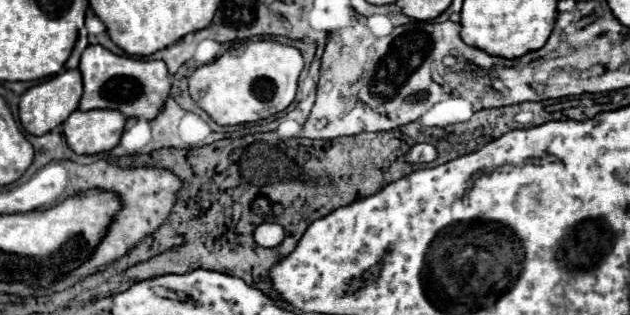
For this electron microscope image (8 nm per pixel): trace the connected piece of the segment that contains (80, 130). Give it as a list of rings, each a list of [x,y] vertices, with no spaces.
[[[74,110],[62,124],[68,146],[76,154],[110,152],[122,136],[126,118],[118,110]]]

